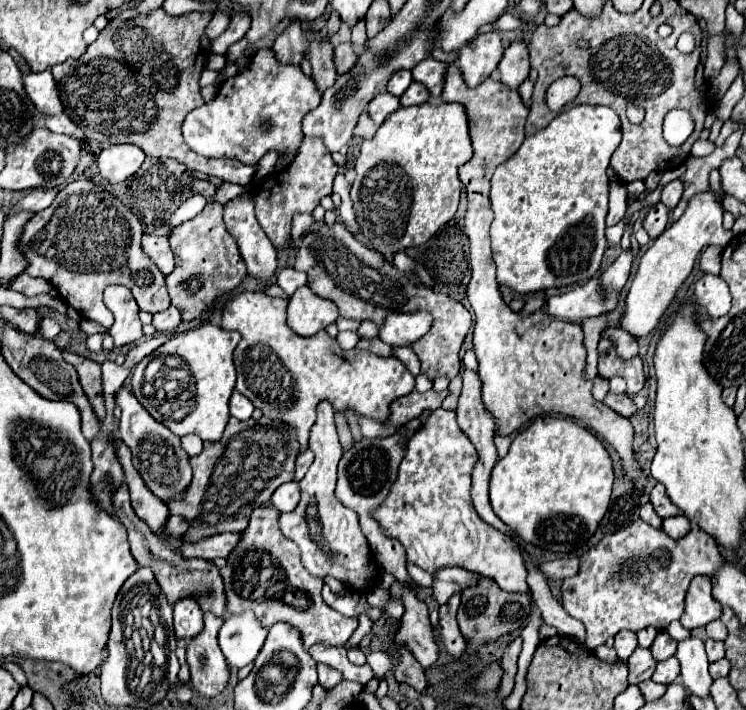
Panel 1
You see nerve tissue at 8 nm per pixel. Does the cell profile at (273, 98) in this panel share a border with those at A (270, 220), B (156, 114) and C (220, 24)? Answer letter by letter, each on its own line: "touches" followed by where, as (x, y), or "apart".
A: touches (298, 150)
B: touches (202, 154)
C: apart

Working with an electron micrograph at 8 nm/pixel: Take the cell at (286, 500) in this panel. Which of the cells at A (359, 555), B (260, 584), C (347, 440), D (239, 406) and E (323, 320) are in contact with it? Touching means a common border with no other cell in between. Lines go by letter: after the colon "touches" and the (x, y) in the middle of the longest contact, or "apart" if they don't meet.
A: touches (297, 503)
B: touches (275, 508)
C: apart
D: apart
E: apart

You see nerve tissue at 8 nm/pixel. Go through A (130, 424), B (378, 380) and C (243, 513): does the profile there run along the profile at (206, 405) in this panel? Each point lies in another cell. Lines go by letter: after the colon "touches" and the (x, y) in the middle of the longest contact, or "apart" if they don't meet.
A: touches (162, 423)
B: touches (233, 351)
C: touches (222, 434)

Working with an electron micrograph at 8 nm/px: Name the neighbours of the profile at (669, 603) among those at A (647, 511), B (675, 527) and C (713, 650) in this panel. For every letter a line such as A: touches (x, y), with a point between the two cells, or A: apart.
A: touches (649, 523)
B: touches (676, 538)
C: apart

